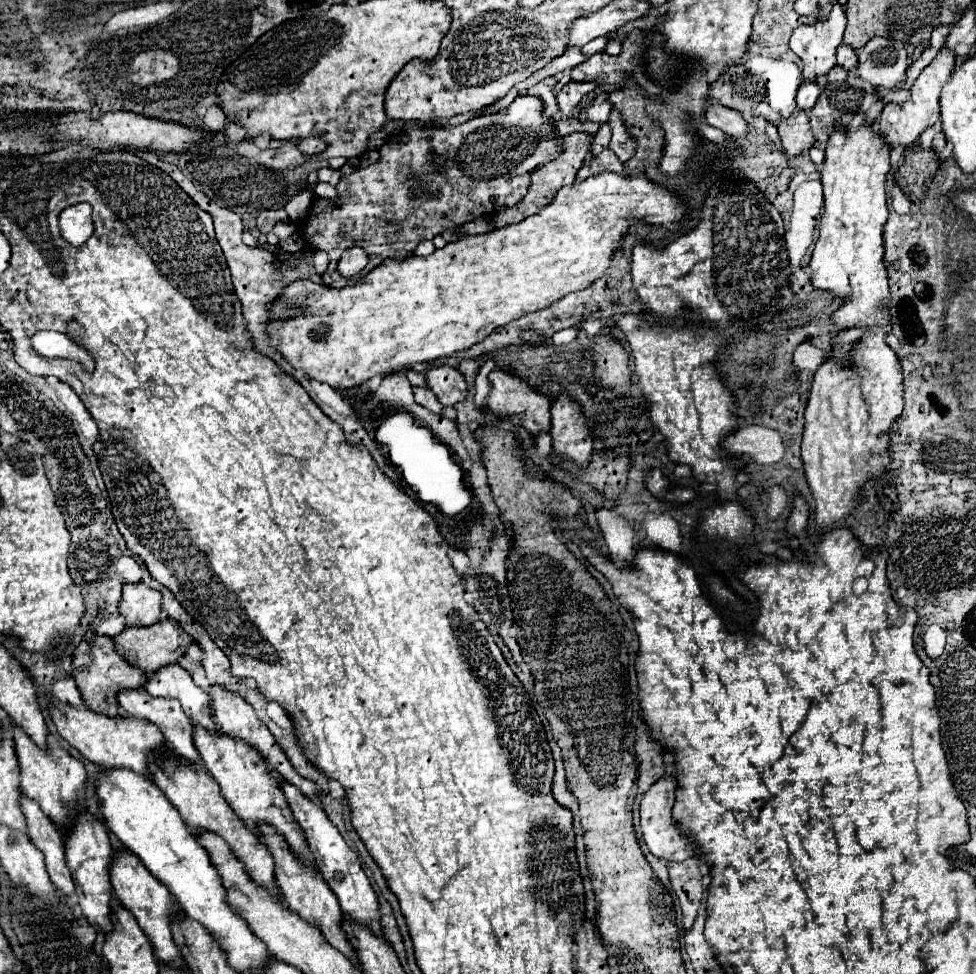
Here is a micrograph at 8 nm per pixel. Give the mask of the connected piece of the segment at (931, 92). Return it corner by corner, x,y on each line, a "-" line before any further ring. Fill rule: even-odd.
940,50
938,56
930,62
930,66
926,66
920,72
920,76
916,78
916,82
912,86
910,100
904,106
898,106
898,104
886,104
884,106
884,110
880,114
880,120
876,124
876,128
878,128
876,134
888,144
890,150
914,146
916,140
918,140
918,136
922,134
922,130
928,128
928,126
932,126
934,122
938,122
938,116
940,116
940,110
938,110
940,92
948,84
954,66
956,66
956,58
948,50

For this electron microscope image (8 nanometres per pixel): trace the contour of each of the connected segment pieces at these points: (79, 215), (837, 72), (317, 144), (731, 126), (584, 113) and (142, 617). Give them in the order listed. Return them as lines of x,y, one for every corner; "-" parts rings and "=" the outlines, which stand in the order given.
76,204
76,206
64,208
60,212
60,224
58,226
60,226
62,238
66,242
70,242
72,246
84,244
94,232
92,206
90,204
=
834,66
824,78
820,78
818,80
818,84
822,82
822,86
828,86
828,84
836,84
836,82
844,82
844,78
848,78
848,72
846,70
842,70
842,68
838,68
838,66
=
306,138
306,140
300,140
300,144
296,144
296,146
298,146
298,150
300,150
302,154
308,154
308,156
318,154
318,152
324,150
324,142
318,140
318,138
=
712,102
706,110
706,120
710,126
722,130
724,134
742,140
748,136
748,122
744,120
744,116
732,108
726,108
722,104
=
596,94
596,98
580,110
578,120
580,122
590,120
590,122
596,122
596,124
606,124
610,110
612,110
612,106
610,106
610,102
606,102
606,94
=
124,584
120,614
126,618
126,626
150,626
160,620
160,600
158,590
150,590
144,584

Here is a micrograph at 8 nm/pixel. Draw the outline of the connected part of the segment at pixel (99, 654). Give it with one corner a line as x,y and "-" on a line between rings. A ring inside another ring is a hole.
88,630
88,634
84,638
88,640
88,650
82,650
82,652
88,654
88,664
72,664
72,676
84,698
84,704
90,710
116,718
118,716
118,692
122,688
142,688
144,682
148,680
148,676
140,668
136,668
130,662
126,662
124,658
120,658
120,654
116,652
114,640
110,636
100,636
100,634

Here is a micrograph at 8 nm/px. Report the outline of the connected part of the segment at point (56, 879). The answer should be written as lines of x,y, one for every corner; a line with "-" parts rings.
22,798
22,812
28,824
28,836
32,844
44,854
46,868
50,874
52,884
58,888
60,894
70,896
76,892
70,868
64,856
64,840
60,838
60,830
52,820
28,798

